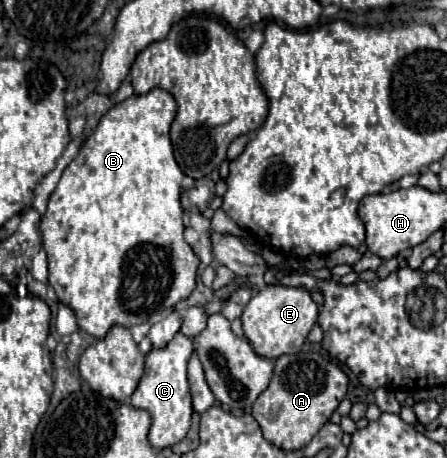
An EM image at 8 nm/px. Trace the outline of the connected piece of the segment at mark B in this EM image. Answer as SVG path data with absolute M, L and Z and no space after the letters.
M153 88L147 94L133 94L131 98L115 104L97 124L97 128L87 136L87 140L83 142L79 154L73 158L73 162L63 170L63 176L57 184L57 188L53 190L49 202L47 202L47 212L41 220L41 234L43 234L43 250L47 252L47 260L49 260L49 284L51 288L55 288L55 294L61 302L67 302L77 316L77 324L83 332L95 336L97 340L101 340L107 330L115 324L139 324L139 322L147 322L149 314L155 310L155 316L165 316L173 310L173 306L187 298L193 288L195 288L195 276L197 276L197 266L199 260L193 254L191 246L185 242L183 238L183 208L181 208L181 180L183 180L183 172L179 170L175 156L173 156L173 148L171 148L170 128L173 118L177 112L177 104L175 98L161 88Z

